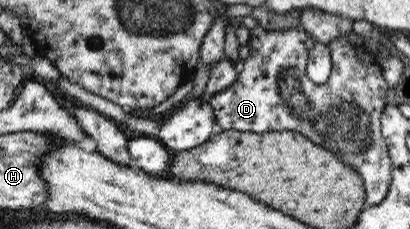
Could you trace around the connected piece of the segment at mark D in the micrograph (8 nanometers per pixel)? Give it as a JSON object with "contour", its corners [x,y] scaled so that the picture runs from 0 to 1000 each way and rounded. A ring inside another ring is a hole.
{"contour":[[[624,105],[610,127],[610,240],[585,271],[580,341],[571,367],[541,402],[507,428],[537,568],[610,572],[624,585],[678,568],[729,576],[756,603],[766,629],[800,646],[815,681],[824,681],[839,716],[859,725],[885,786],[890,825],[888,904],[922,891],[937,873],[954,799],[956,712],[946,672],[946,633],[937,611],[929,559],[932,489],[946,432],[941,393],[946,354],[932,323],[932,293],[920,245],[888,210],[854,197],[844,157],[807,175],[798,201],[805,218],[810,297],[807,328],[793,367],[768,367],[746,328],[746,279],[756,218],[766,210],[771,175],[737,122],[700,131],[654,131]]]}

